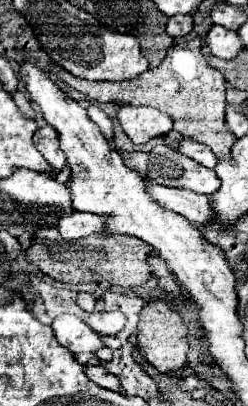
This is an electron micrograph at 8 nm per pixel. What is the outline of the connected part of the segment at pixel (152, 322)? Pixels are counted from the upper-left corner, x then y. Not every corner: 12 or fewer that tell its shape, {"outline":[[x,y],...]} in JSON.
{"outline":[[170,300],[140,312],[138,350],[160,372],[184,368],[188,326]]}

